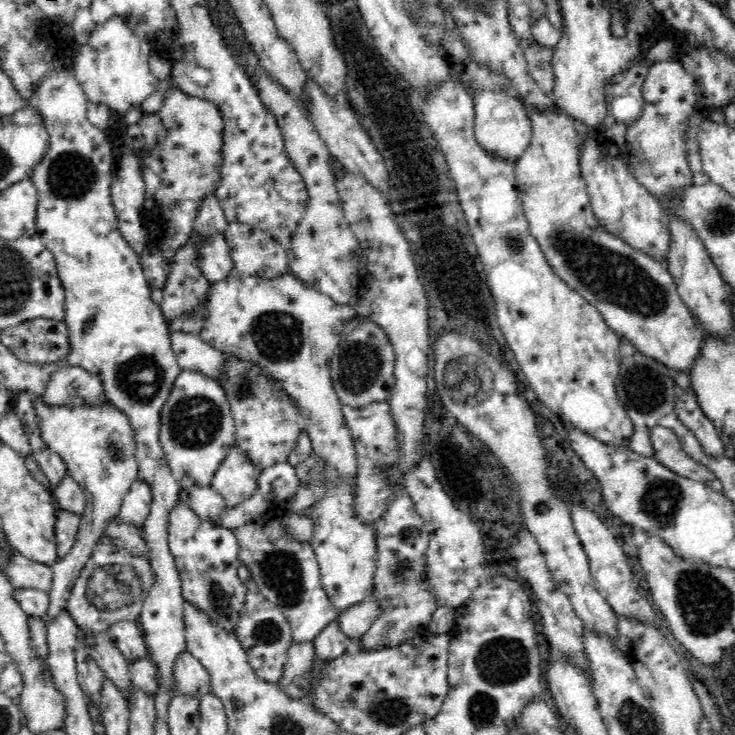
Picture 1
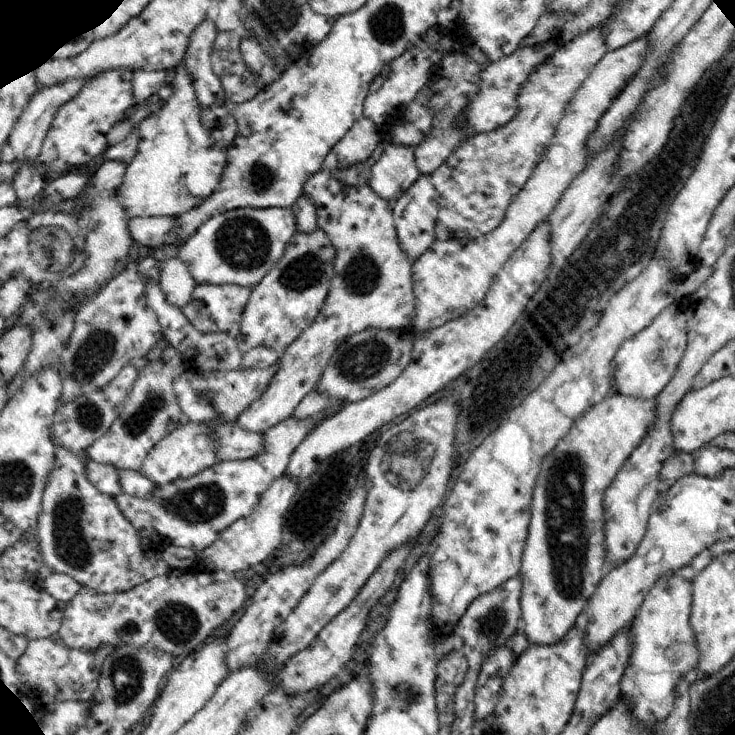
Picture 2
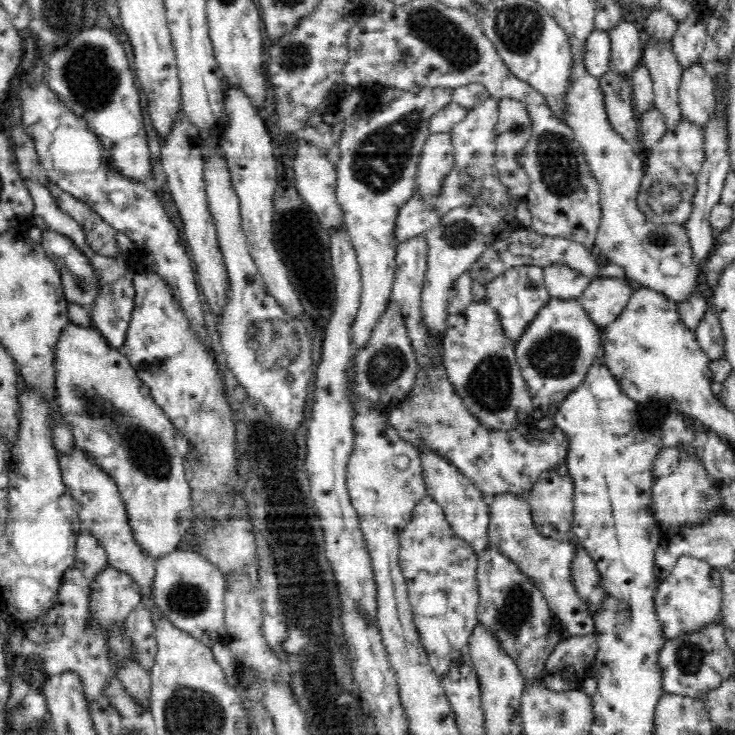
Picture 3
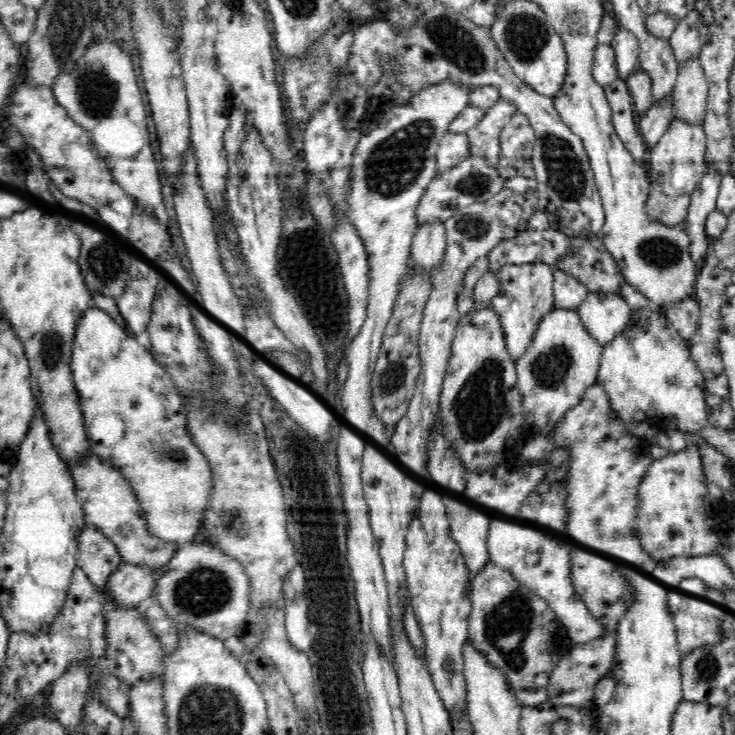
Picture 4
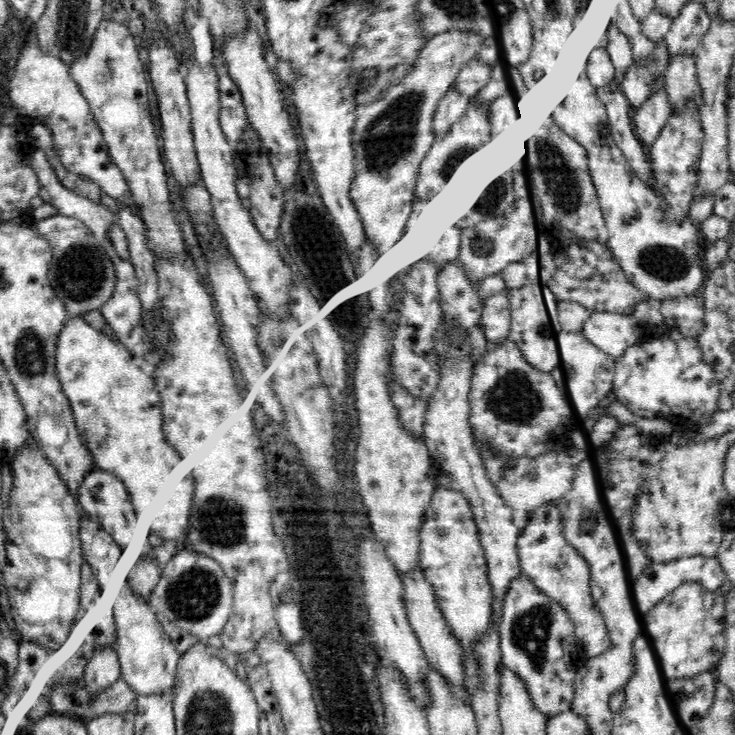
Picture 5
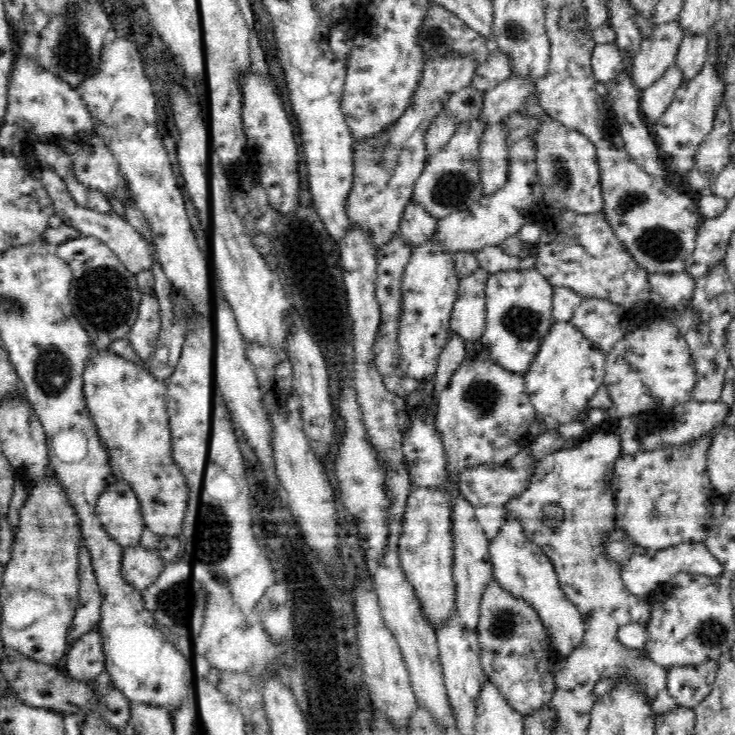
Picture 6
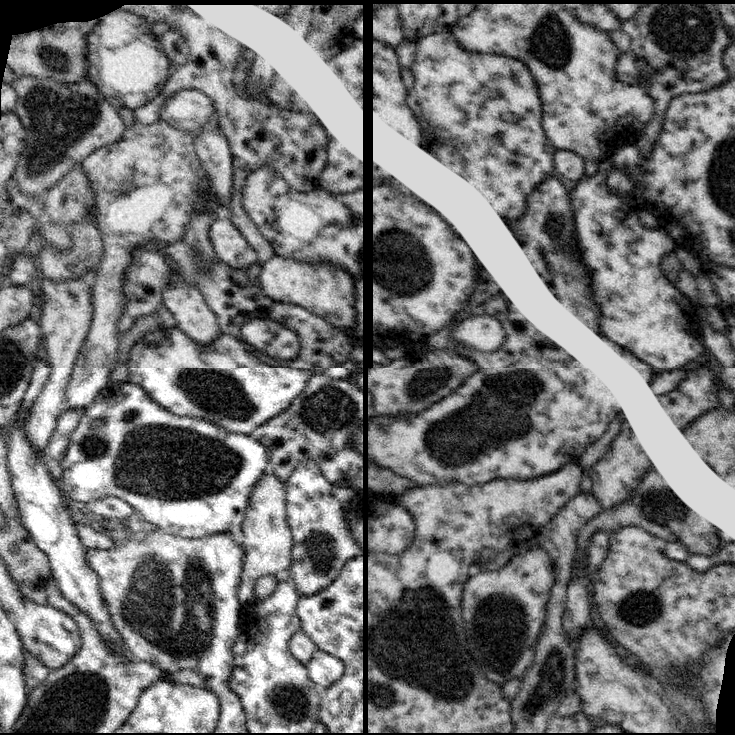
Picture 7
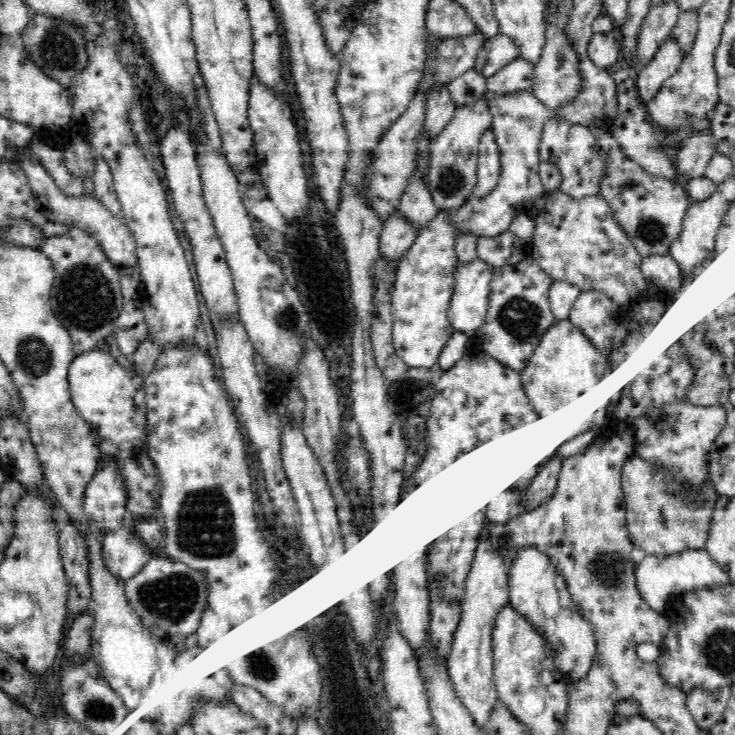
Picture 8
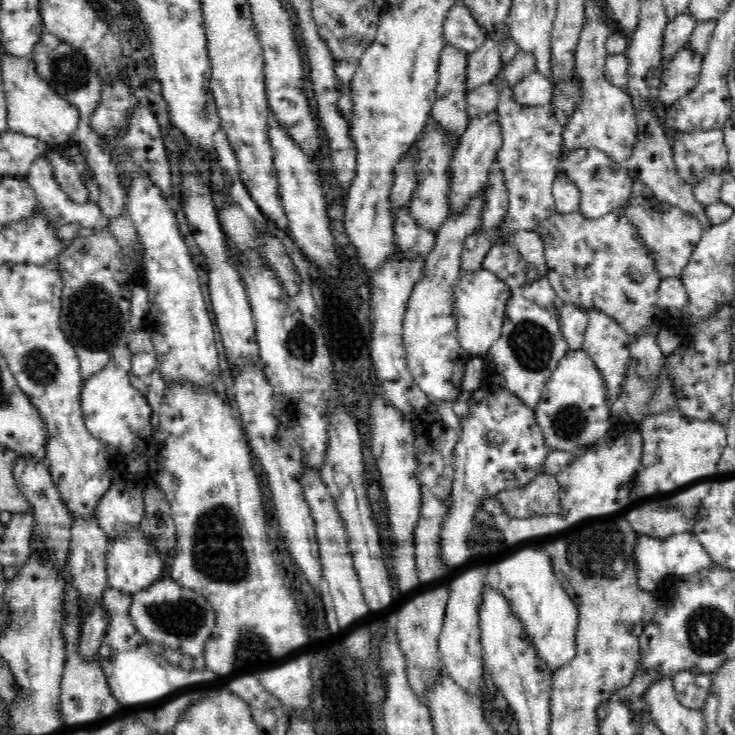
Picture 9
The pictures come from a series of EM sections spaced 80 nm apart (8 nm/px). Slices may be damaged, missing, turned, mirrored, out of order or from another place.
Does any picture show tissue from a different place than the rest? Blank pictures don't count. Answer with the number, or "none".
7

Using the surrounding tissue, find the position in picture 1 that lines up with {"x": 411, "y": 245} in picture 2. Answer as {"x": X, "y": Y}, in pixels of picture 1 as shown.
{"x": 277, "y": 275}

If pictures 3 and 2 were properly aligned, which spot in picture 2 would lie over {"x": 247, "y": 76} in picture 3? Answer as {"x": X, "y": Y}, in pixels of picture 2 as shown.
{"x": 221, "y": 643}

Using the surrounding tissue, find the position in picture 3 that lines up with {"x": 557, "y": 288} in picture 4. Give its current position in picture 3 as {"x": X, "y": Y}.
{"x": 552, "y": 288}

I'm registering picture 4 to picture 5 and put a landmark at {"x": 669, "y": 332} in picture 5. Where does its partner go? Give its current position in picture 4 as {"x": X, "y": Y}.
{"x": 657, "y": 328}

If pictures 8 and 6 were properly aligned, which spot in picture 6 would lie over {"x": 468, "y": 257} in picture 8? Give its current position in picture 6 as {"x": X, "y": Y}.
{"x": 468, "y": 263}

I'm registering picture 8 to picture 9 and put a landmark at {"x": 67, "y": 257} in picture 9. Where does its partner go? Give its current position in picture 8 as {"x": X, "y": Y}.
{"x": 61, "y": 245}

